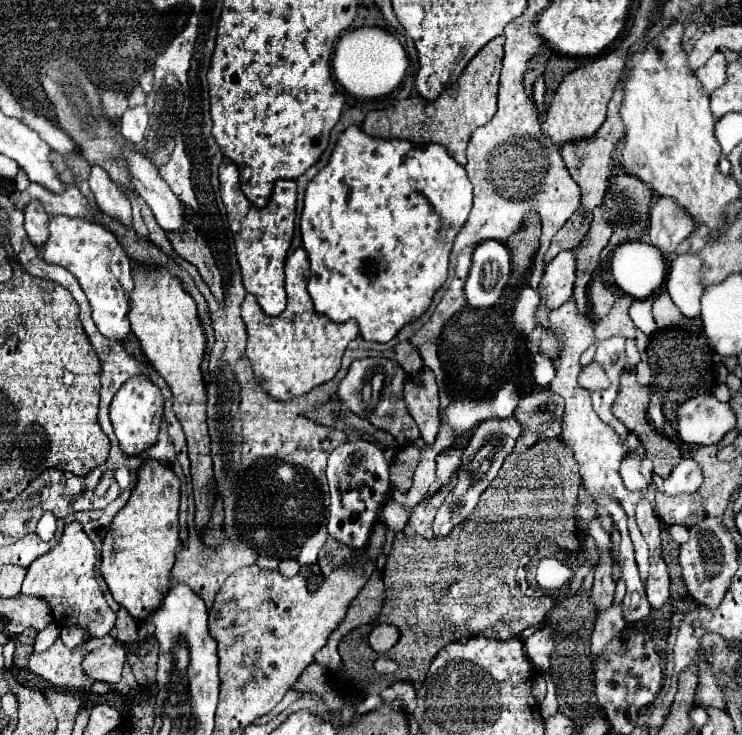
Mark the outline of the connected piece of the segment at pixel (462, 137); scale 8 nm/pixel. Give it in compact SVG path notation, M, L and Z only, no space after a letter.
M504 35L486 43L474 59L466 65L462 75L454 85L450 85L436 101L426 101L420 95L410 95L396 105L370 111L362 123L362 131L378 139L406 139L410 143L440 143L446 151L460 163L466 165L466 145L472 131L480 125L486 125L496 113L496 95L498 95L498 77L504 55Z

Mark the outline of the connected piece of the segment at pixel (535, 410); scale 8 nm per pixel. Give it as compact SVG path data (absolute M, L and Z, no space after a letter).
M550 389L536 391L524 399L520 399L514 417L522 425L522 437L514 451L526 451L536 441L554 439L562 435L562 415L564 415L564 399Z

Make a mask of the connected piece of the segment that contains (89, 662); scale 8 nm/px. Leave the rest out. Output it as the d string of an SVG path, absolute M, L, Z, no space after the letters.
M114 643L112 647L100 647L84 655L82 667L86 675L94 681L110 681L116 683L122 673L122 665L126 661L126 651L122 643Z

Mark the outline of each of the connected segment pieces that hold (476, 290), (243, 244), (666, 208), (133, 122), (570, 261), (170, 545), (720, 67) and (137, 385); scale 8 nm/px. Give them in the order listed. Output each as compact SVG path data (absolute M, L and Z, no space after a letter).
M484 241L474 249L470 275L464 291L470 307L492 307L504 293L510 279L512 263L508 249L498 241Z
M230 161L220 165L220 195L226 207L228 223L234 235L236 257L242 271L242 283L248 293L252 293L270 317L276 317L284 311L286 293L284 293L284 259L290 249L294 235L294 211L296 211L296 181L280 179L274 185L274 193L266 207L256 209L248 203L240 189L238 167Z
M660 197L650 209L650 243L664 255L674 253L694 227L696 221L670 197Z
M144 105L128 107L126 113L120 117L120 133L132 143L142 141L146 127L148 127L148 111Z
M562 251L556 255L554 261L546 265L546 271L542 275L542 295L540 295L540 307L546 307L546 311L558 309L572 297L574 287L574 255L576 251Z
M146 459L138 469L138 481L130 499L106 531L100 573L112 597L138 621L144 621L162 603L170 587L170 569L174 567L174 555L180 545L178 503L180 479L176 473L156 459Z
M716 51L706 61L706 65L700 67L696 73L704 85L704 91L710 95L714 89L722 87L722 83L726 81L726 59L724 59L724 55L720 51Z
M136 375L130 381L126 381L118 389L110 405L110 419L114 425L114 433L120 441L120 449L126 455L138 455L146 447L154 445L162 423L162 413L164 413L164 397L160 393L160 387L156 387L146 375Z

